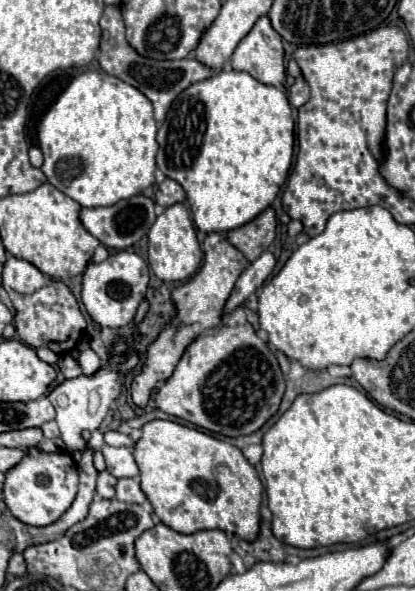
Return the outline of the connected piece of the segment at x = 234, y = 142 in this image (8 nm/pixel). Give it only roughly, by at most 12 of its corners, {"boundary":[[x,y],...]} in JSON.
{"boundary":[[244,71],[184,89],[158,169],[200,231],[250,223],[286,183],[284,91]]}

